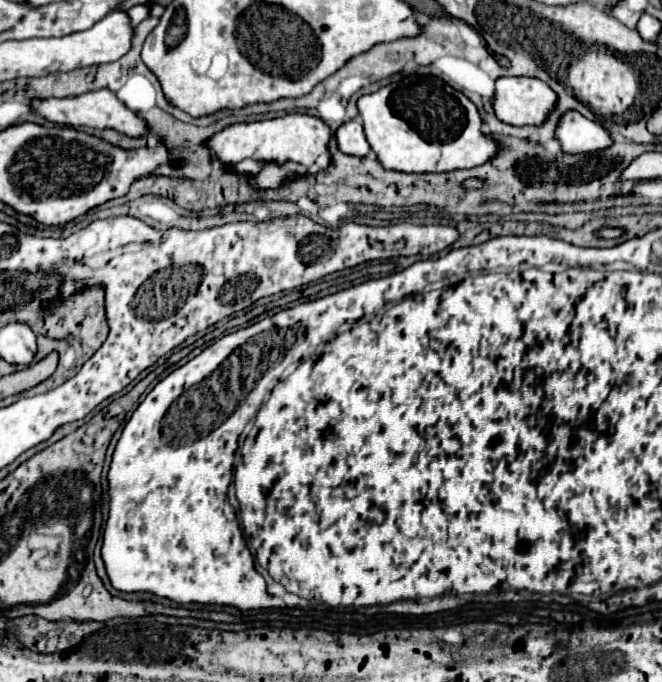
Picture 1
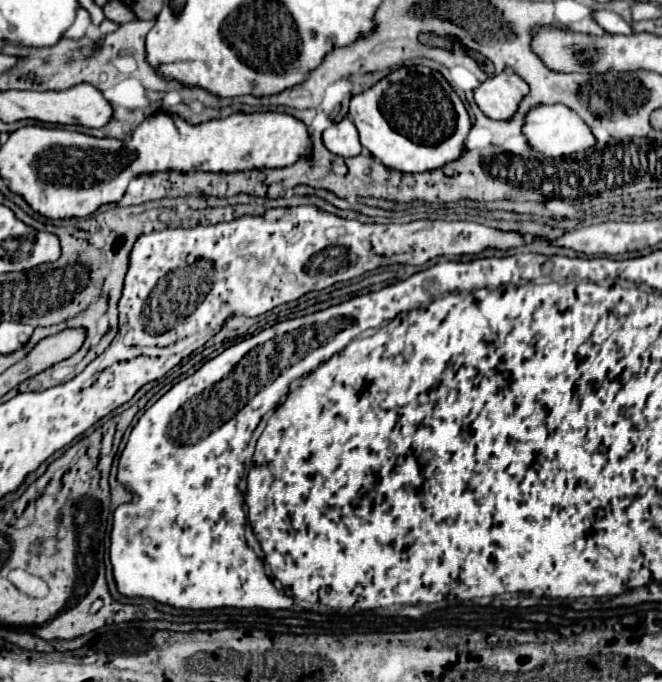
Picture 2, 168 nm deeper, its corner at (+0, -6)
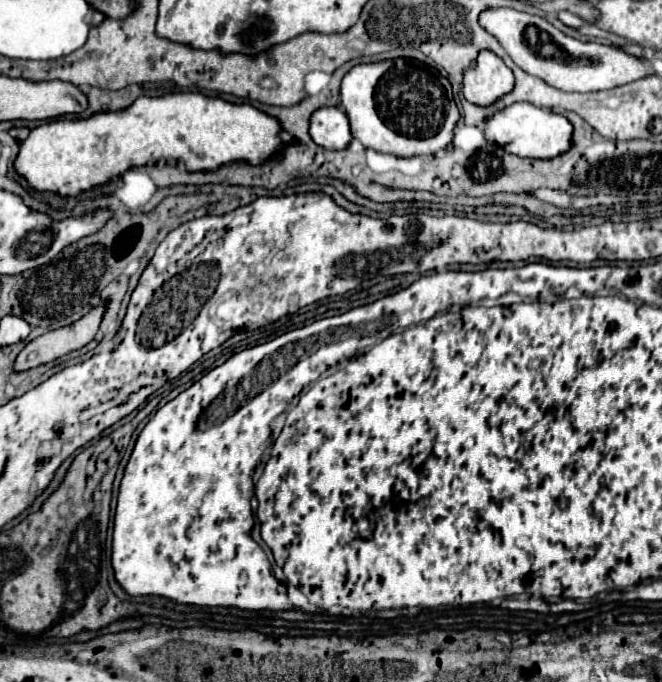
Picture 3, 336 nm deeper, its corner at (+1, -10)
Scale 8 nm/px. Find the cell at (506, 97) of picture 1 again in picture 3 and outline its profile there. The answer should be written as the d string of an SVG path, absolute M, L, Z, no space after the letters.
M479 51L475 65L463 71L463 95L475 105L491 105L513 89L511 69L493 53Z

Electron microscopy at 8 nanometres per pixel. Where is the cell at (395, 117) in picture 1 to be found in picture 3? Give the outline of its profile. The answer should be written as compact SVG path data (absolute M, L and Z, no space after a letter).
M387 59L377 63L359 63L349 69L341 81L341 107L351 125L351 137L359 139L363 147L397 157L433 155L451 145L453 127L459 121L459 111L451 93L451 83L435 67L415 59Z

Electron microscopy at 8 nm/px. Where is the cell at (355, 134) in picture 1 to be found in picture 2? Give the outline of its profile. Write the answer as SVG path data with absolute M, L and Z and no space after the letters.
M342 119L334 127L326 129L322 139L324 139L324 145L328 151L332 151L334 155L340 155L344 159L356 157L362 151L362 145L358 141L358 131L350 119Z

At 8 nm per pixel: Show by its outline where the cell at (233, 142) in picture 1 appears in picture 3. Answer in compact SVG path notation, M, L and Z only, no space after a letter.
M189 91L189 93L167 93L167 95L161 95L161 97L145 97L145 95L141 95L129 107L125 107L121 111L101 111L101 113L91 115L89 119L57 119L57 121L51 121L51 123L35 127L29 133L29 137L25 141L21 141L21 149L19 149L19 155L17 155L17 161L15 161L15 169L37 191L57 191L59 195L79 195L81 191L87 191L87 189L91 189L95 185L101 185L101 183L109 181L113 175L123 175L131 167L141 167L141 165L147 165L149 161L159 161L159 159L183 161L189 171L215 171L217 167L221 167L225 163L231 163L231 161L237 161L237 159L249 159L249 163L261 163L261 159L265 159L265 155L273 155L273 151L277 151L277 147L283 147L283 143L277 137L279 131L281 131L281 125L279 125L277 119L261 113L259 109L255 109L249 103L235 105L235 103L223 101L219 97L207 97L203 93L193 93L193 91Z

